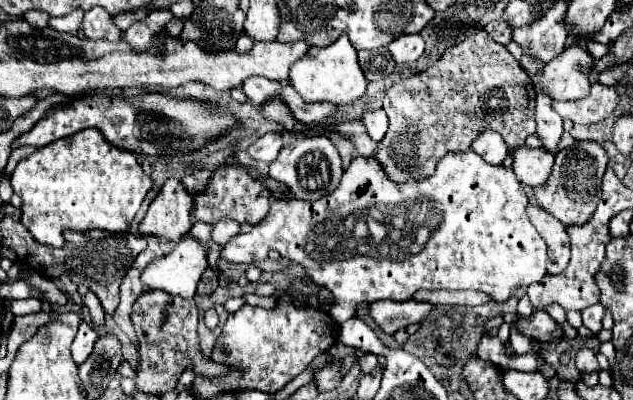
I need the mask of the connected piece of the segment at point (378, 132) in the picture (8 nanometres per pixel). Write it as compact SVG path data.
M382 109L362 113L360 121L366 125L366 131L368 131L368 135L370 135L374 141L380 141L380 139L384 137L386 125L388 125L388 117L386 117L386 113L384 113Z

